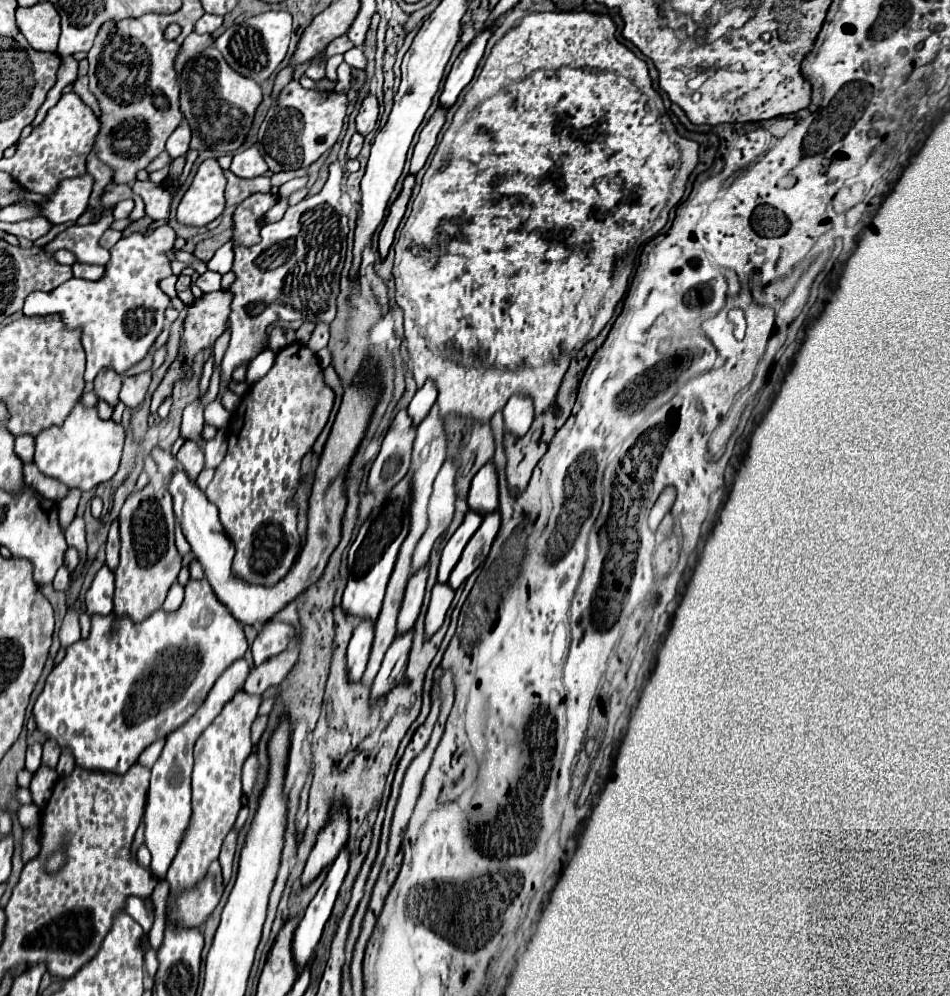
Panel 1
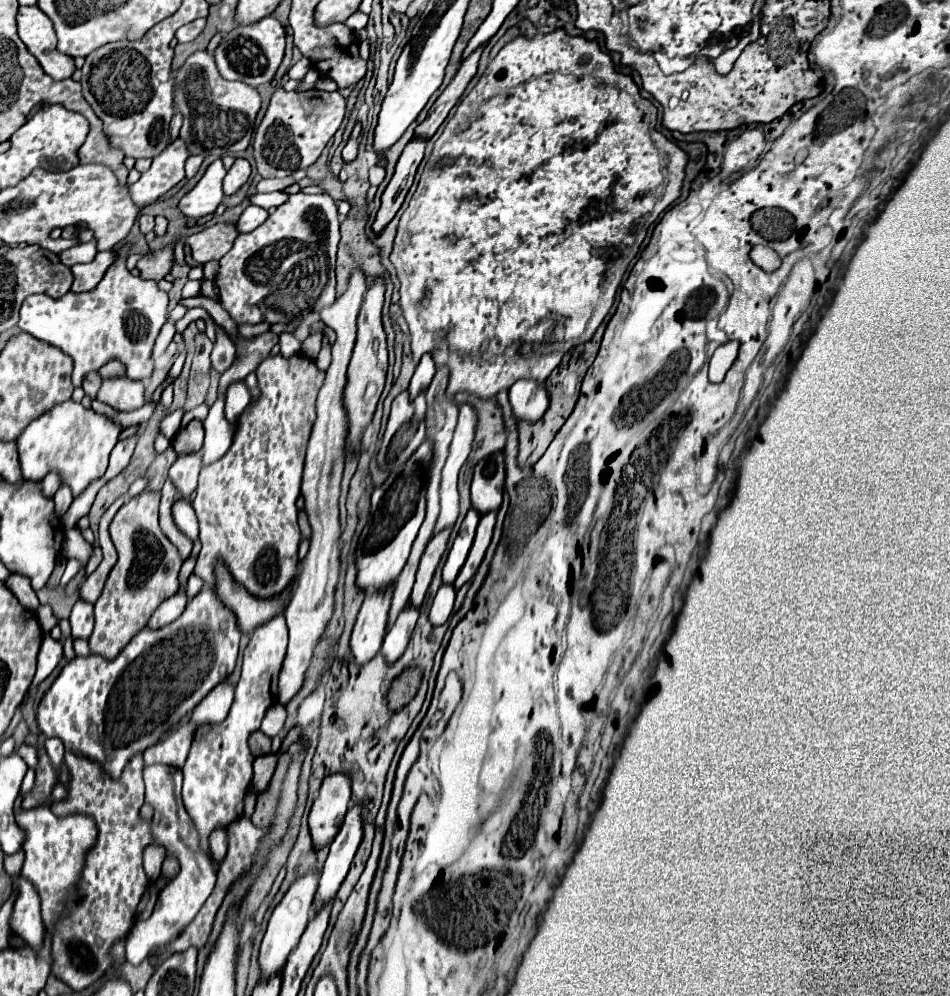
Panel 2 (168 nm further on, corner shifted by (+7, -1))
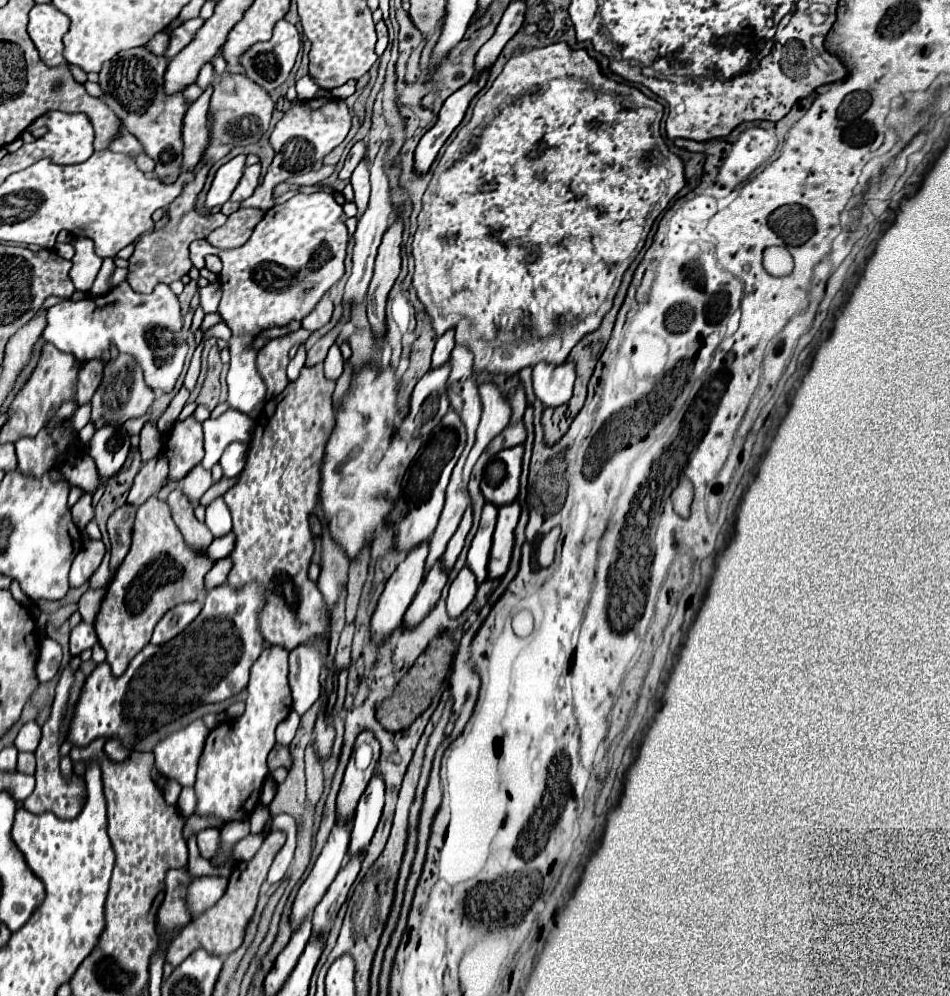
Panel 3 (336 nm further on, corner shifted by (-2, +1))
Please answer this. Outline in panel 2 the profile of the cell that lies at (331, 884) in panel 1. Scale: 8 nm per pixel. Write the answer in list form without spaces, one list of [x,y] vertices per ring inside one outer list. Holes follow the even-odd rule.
[[[352,806],[346,814],[346,820],[336,834],[334,842],[330,844],[330,854],[320,874],[320,884],[316,890],[314,908],[320,908],[324,900],[332,900],[344,882],[350,862],[356,854],[356,848],[362,840],[362,820],[360,820],[360,806]]]

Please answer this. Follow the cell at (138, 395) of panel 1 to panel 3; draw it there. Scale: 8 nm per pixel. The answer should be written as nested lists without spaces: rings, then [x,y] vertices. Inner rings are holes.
[[[119,354],[115,360],[105,364],[103,368],[101,386],[95,390],[91,398],[91,422],[95,424],[95,430],[101,428],[103,424],[121,426],[127,420],[145,416],[153,400],[155,400],[155,392],[149,386],[145,386],[141,368],[137,366],[135,358],[131,354]]]

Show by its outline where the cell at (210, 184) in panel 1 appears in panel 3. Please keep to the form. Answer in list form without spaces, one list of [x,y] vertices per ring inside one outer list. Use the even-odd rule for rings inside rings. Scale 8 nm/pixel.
[[[239,154],[239,156],[231,158],[227,164],[223,164],[223,166],[217,170],[215,180],[213,180],[213,184],[211,184],[211,190],[207,192],[207,200],[205,200],[207,208],[223,206],[223,204],[231,198],[235,186],[239,184],[239,180],[241,180],[241,176],[243,176],[245,158],[247,158],[245,154]]]

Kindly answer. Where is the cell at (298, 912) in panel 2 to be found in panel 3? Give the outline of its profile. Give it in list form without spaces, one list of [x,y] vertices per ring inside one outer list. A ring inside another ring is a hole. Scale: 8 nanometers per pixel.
[[[335,822],[311,874],[303,882],[297,892],[293,910],[291,910],[291,926],[297,928],[305,918],[311,918],[317,902],[323,898],[325,890],[337,876],[337,870],[343,864],[345,850],[349,848],[351,838],[351,824],[349,822]]]

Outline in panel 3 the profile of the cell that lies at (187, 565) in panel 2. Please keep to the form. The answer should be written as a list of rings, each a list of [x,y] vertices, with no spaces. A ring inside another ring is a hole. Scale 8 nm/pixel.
[[[233,532],[227,535],[216,538],[207,549],[207,556],[213,561],[227,557],[233,550],[235,545],[235,536]]]

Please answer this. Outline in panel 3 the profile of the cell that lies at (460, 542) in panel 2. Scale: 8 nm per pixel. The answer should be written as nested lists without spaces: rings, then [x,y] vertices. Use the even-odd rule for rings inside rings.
[[[485,504],[483,508],[483,516],[481,516],[481,524],[479,530],[473,538],[473,544],[469,548],[467,554],[467,566],[473,570],[473,574],[477,576],[477,582],[485,582],[487,580],[487,564],[489,564],[489,546],[493,542],[493,530],[495,530],[495,522],[497,522],[497,508],[493,504]]]

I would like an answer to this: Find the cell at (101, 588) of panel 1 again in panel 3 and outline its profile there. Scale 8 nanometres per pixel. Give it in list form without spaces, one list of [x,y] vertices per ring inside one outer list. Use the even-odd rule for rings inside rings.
[[[81,622],[71,630],[71,638],[69,638],[71,656],[79,656],[83,650],[89,650],[93,644],[97,644],[97,634],[93,630],[93,624]]]

